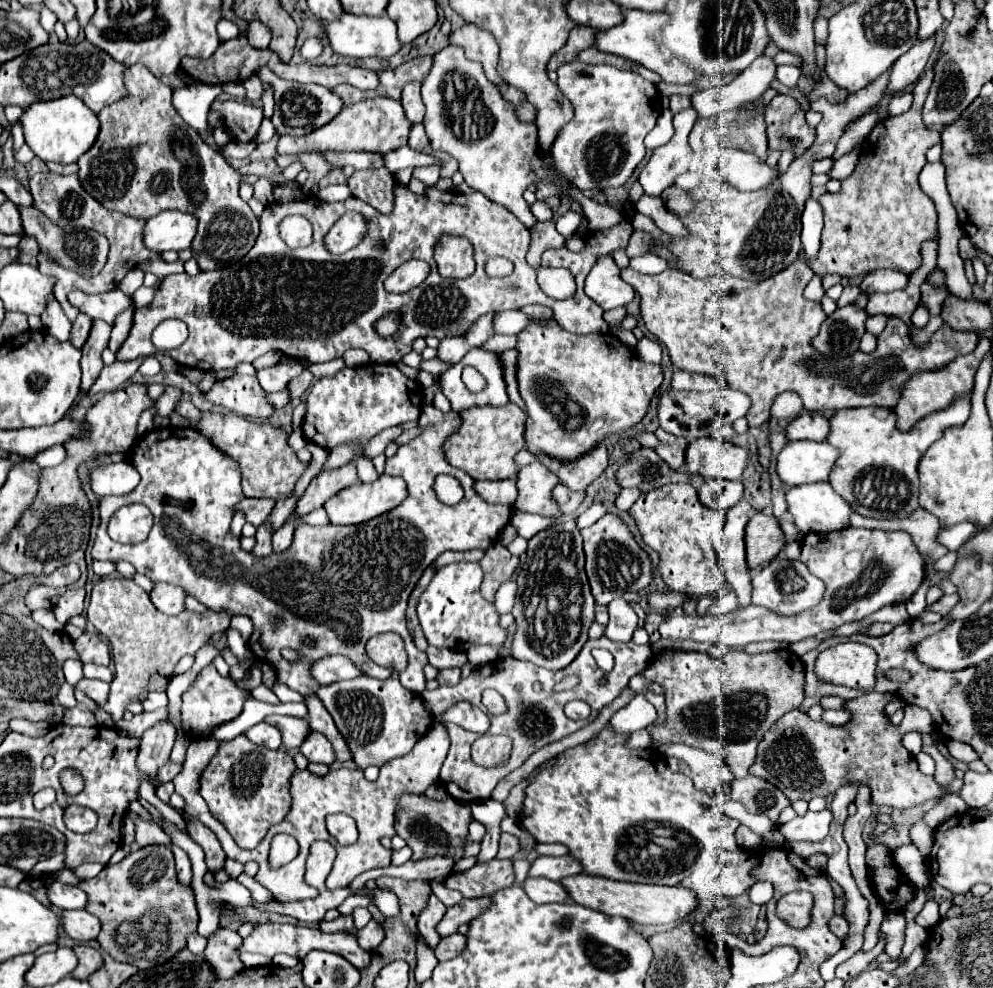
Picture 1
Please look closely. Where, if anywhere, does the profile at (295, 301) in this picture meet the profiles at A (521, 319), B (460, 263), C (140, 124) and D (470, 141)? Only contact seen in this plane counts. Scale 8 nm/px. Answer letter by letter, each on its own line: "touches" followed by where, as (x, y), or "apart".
A: touches (509, 309)
B: touches (437, 264)
C: touches (242, 257)
D: touches (504, 208)

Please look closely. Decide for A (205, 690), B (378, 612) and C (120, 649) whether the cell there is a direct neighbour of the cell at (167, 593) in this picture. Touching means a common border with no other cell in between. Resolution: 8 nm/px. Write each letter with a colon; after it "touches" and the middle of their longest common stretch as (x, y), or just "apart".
A: apart
B: touches (172, 584)
C: touches (160, 610)

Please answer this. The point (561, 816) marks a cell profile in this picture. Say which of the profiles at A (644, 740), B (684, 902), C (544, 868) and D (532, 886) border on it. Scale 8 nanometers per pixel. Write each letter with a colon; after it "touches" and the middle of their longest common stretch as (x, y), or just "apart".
A: touches (633, 748)
B: touches (612, 879)
C: touches (578, 860)
D: apart

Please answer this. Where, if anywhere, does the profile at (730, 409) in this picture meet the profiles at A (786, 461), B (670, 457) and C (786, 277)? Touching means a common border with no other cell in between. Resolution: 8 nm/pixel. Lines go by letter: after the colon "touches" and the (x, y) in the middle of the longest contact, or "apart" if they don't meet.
A: apart
B: touches (675, 434)
C: touches (746, 394)

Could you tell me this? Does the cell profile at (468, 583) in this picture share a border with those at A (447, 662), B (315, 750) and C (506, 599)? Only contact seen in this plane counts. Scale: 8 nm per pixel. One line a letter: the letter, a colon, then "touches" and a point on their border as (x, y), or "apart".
A: touches (447, 648)
B: apart
C: touches (496, 609)

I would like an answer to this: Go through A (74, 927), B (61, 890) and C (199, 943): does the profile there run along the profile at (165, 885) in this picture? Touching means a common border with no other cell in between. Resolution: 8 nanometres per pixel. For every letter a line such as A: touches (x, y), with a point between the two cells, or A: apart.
A: touches (98, 920)
B: touches (86, 895)
C: touches (187, 936)

